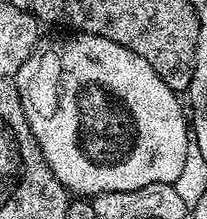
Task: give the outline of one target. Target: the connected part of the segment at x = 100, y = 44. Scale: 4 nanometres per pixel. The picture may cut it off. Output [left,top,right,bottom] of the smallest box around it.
[16,33,190,199]

